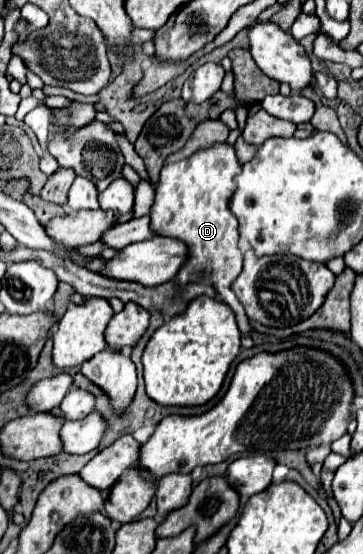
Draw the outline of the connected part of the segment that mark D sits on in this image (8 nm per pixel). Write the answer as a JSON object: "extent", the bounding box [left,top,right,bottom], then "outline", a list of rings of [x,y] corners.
{"extent":[151,142,249,334],"outline":[[[217,142],[209,148],[199,148],[185,160],[169,162],[161,170],[161,178],[157,184],[155,202],[151,206],[151,226],[161,236],[175,236],[185,240],[191,254],[185,266],[179,270],[179,282],[185,286],[187,282],[197,282],[191,276],[201,270],[203,276],[211,278],[211,284],[217,288],[221,298],[231,306],[237,316],[241,334],[249,334],[249,318],[237,302],[231,284],[239,276],[243,266],[243,254],[237,248],[239,240],[239,222],[233,216],[229,202],[235,194],[233,176],[243,170],[235,154],[235,146],[227,142]]]}

